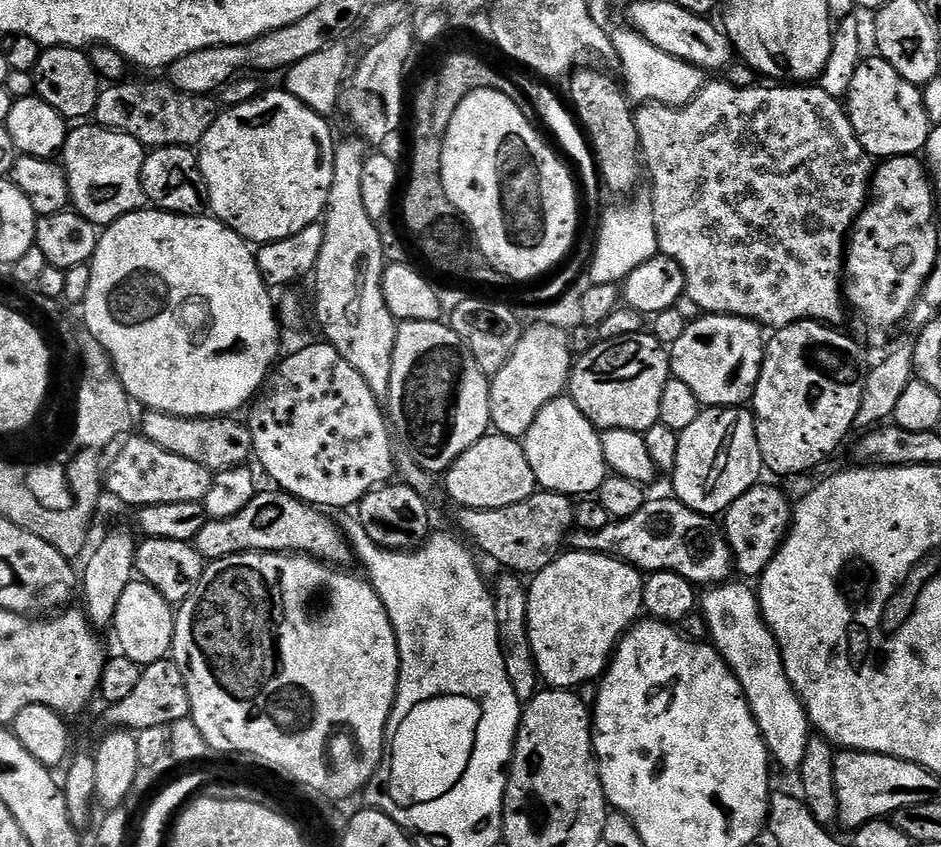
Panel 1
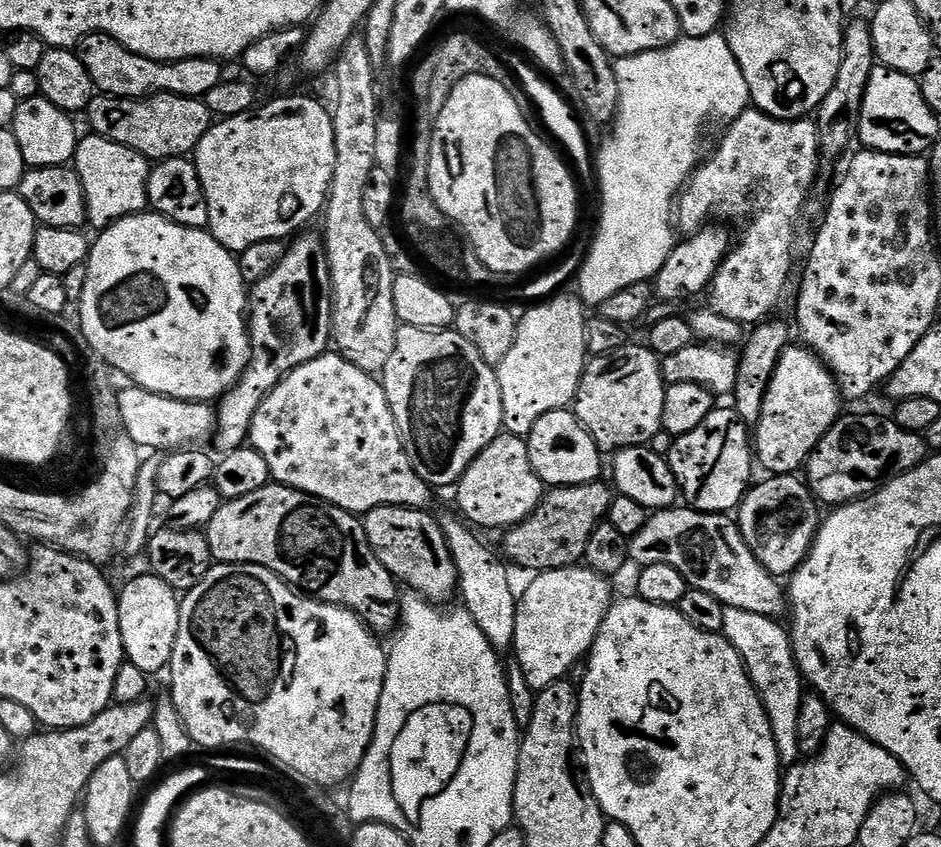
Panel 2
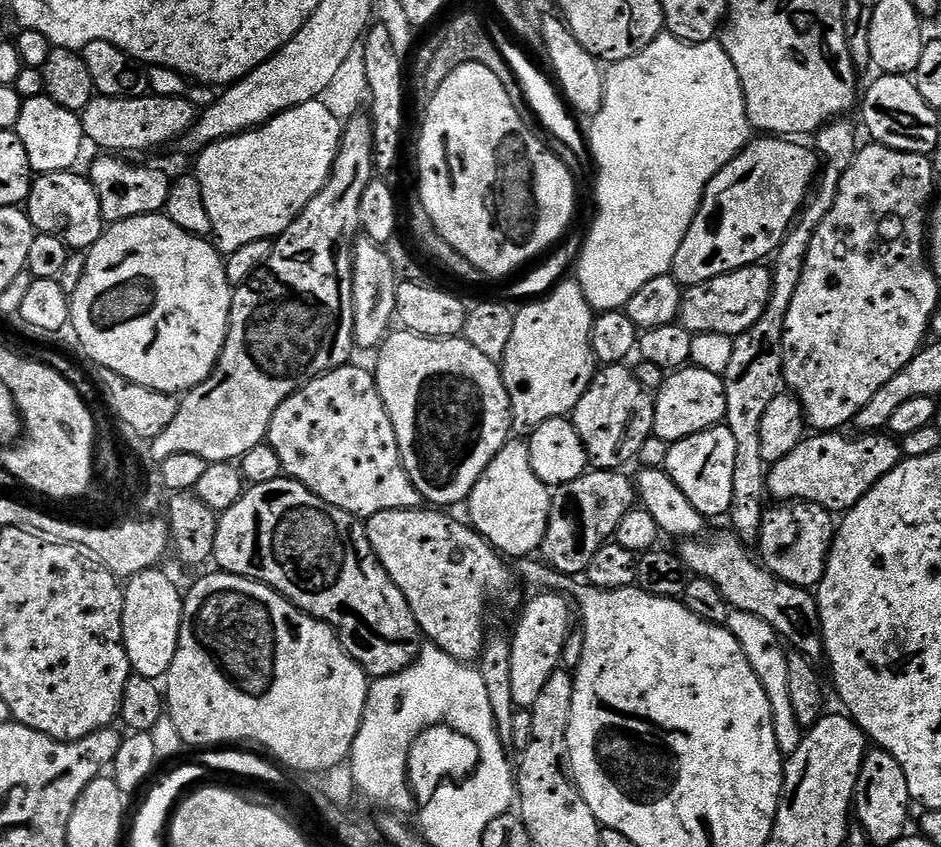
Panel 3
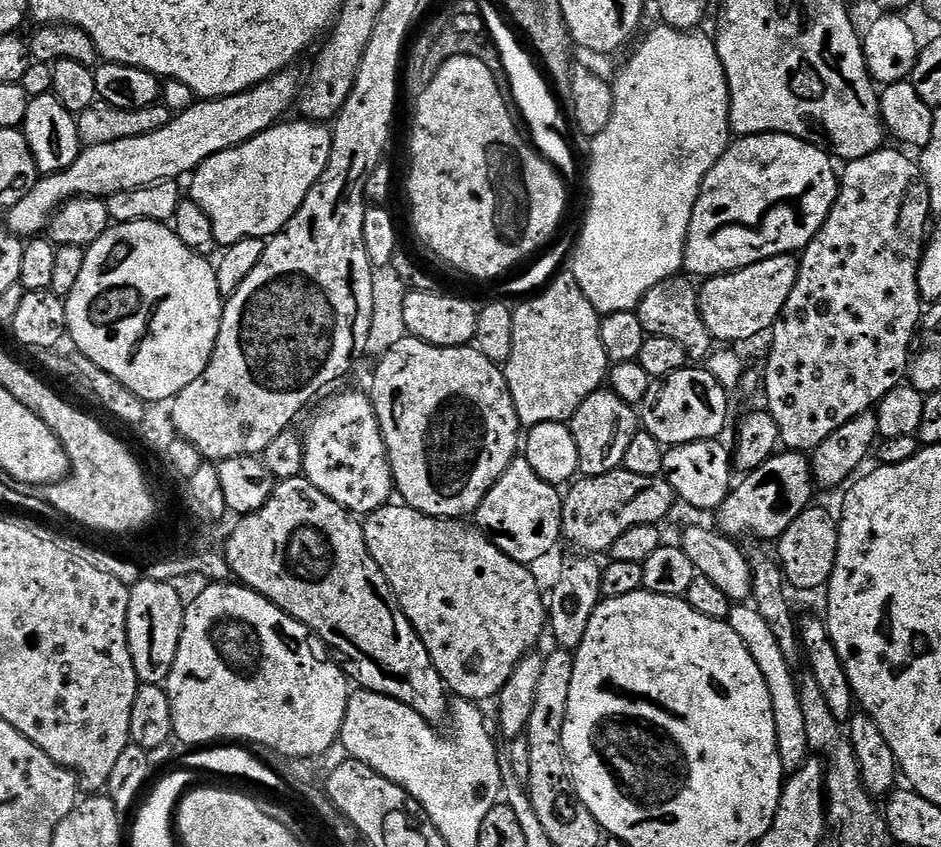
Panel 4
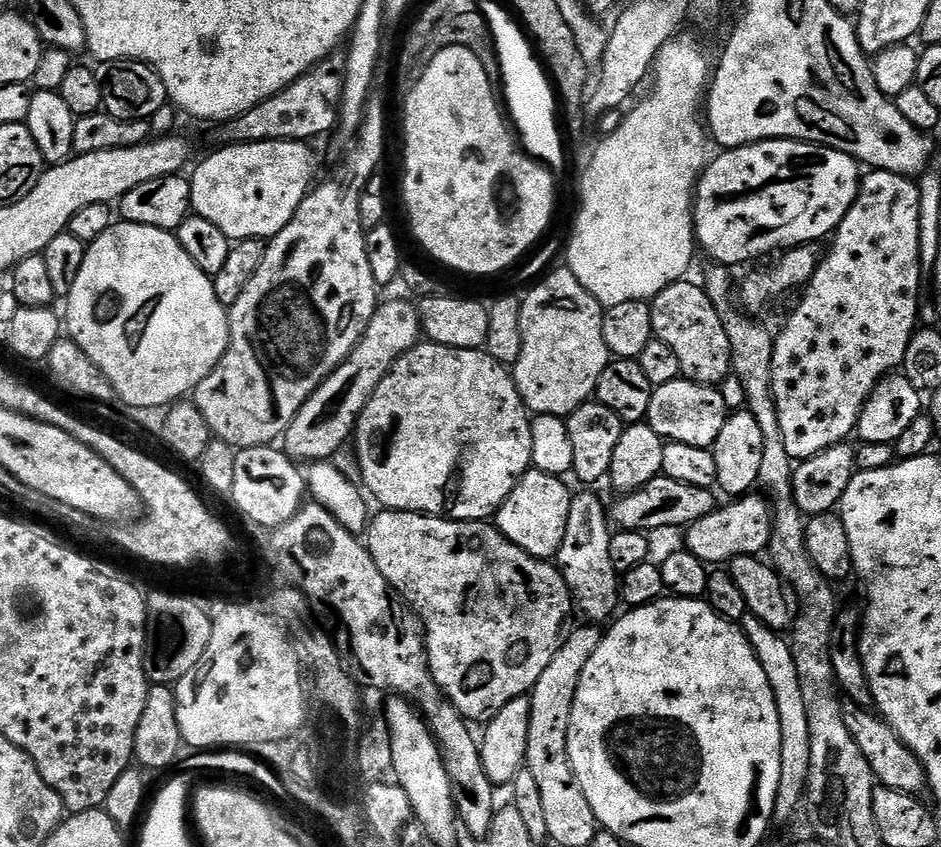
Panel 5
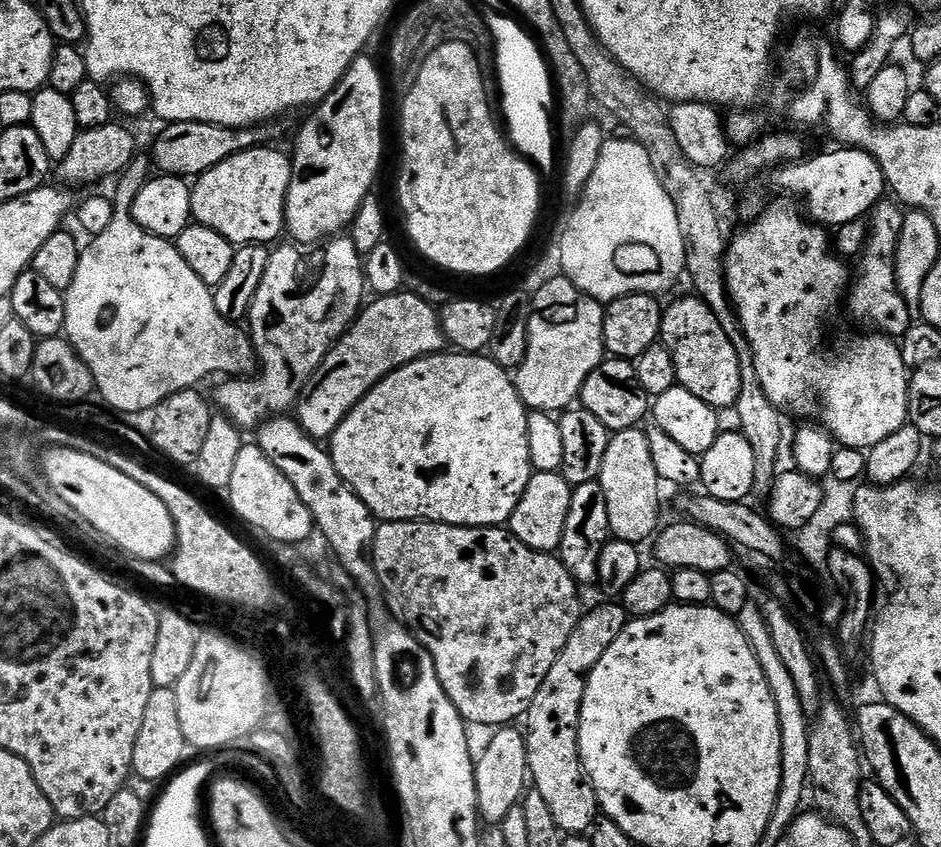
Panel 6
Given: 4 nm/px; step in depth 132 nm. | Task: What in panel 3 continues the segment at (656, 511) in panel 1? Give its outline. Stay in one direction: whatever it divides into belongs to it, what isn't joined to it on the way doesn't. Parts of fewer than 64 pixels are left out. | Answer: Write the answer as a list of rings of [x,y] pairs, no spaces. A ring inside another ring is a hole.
[[[731,530],[716,532],[709,540],[688,538],[678,548],[682,562],[686,562],[693,577],[704,576],[726,598],[729,609],[749,612],[774,626],[781,640],[789,649],[802,653],[813,662],[825,659],[824,635],[820,621],[820,607],[816,605],[815,595],[809,589],[799,588],[790,582],[780,580],[764,567],[759,559],[750,553],[749,545],[744,544]]]

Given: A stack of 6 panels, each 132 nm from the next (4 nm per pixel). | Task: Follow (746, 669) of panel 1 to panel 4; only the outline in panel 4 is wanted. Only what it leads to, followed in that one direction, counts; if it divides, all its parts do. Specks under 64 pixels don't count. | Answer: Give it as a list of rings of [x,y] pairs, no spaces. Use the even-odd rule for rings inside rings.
[[[737,603],[730,610],[726,622],[734,630],[734,634],[738,634],[742,642],[746,642],[750,650],[750,658],[758,662],[758,670],[762,670],[766,678],[766,686],[770,690],[770,702],[774,710],[778,754],[782,758],[785,773],[796,772],[810,759],[810,749],[806,738],[806,718],[802,714],[797,673],[786,662],[786,654],[782,654],[782,646],[778,646],[778,638],[774,638],[774,630],[770,630],[770,625],[762,618],[762,614],[758,614],[758,610],[751,603]]]

